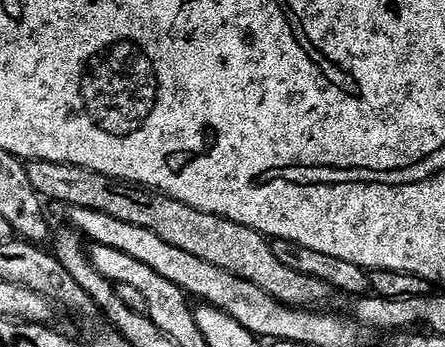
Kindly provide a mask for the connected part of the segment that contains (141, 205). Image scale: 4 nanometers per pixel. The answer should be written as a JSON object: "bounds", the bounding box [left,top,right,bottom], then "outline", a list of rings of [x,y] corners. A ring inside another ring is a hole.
{"bounds":[26,159,333,309],"outline":[[[33,159],[26,164],[26,168],[33,189],[37,189],[40,199],[44,201],[52,199],[55,203],[65,203],[65,207],[69,209],[73,207],[93,209],[97,213],[109,213],[109,217],[117,217],[117,221],[129,221],[129,225],[141,225],[141,229],[149,229],[157,233],[161,241],[169,241],[169,245],[177,245],[177,249],[185,249],[185,253],[193,253],[193,257],[201,257],[201,261],[209,261],[209,265],[217,265],[217,269],[225,269],[245,281],[253,281],[253,285],[265,289],[265,293],[277,297],[277,301],[290,307],[319,309],[330,304],[327,302],[330,301],[331,295],[333,296],[333,289],[329,284],[325,281],[317,281],[317,277],[305,277],[305,273],[297,273],[297,269],[289,269],[289,265],[277,259],[275,248],[266,235],[245,225],[237,225],[237,221],[229,221],[220,215],[198,211],[173,197],[162,195],[159,191],[110,179],[101,173],[93,173],[77,165]]]}

